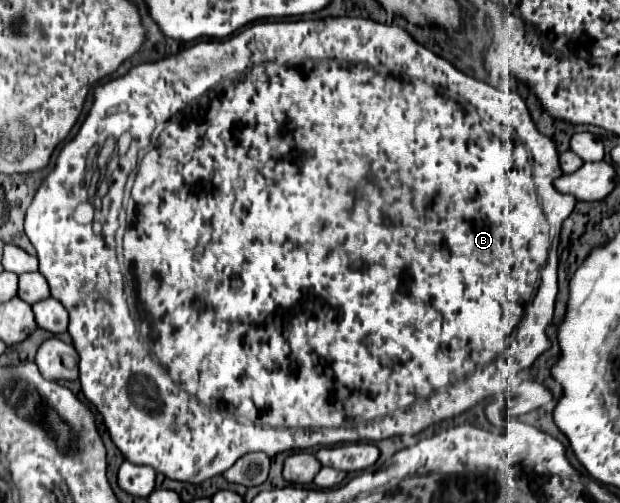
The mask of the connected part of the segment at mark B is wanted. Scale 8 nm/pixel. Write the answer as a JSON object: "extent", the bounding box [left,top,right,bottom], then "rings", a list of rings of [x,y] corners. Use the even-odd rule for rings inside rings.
{"extent":[24,16,578,484],"rings":[[[348,16],[262,22],[228,40],[198,42],[162,60],[138,64],[124,76],[98,86],[94,96],[96,102],[78,134],[62,148],[54,170],[38,188],[26,212],[24,228],[38,252],[40,272],[50,284],[52,296],[70,314],[68,332],[80,354],[82,392],[104,416],[112,442],[120,448],[126,460],[152,466],[170,480],[202,484],[208,478],[224,474],[248,452],[266,452],[272,458],[286,450],[306,450],[362,440],[378,442],[402,434],[414,436],[436,422],[470,410],[484,398],[504,394],[502,390],[508,390],[512,372],[516,374],[530,368],[534,360],[550,348],[546,326],[552,320],[558,294],[560,230],[562,222],[572,214],[578,202],[574,196],[554,188],[554,180],[562,176],[556,144],[552,138],[538,132],[526,102],[516,92],[504,92],[462,74],[450,62],[418,44],[406,30]],[[168,120],[170,122],[162,130],[156,146],[140,162],[126,210],[126,278],[134,282],[138,298],[138,316],[132,318],[124,296],[124,276],[116,258],[114,234],[118,230],[118,208],[122,206],[122,192],[128,177],[138,166],[138,150],[146,148],[154,128]],[[124,132],[132,136],[132,144],[130,150],[120,156],[120,178],[104,196],[104,210],[108,212],[104,228],[100,234],[94,234],[92,224],[82,226],[72,218],[76,204],[84,202],[88,194],[86,158],[92,148],[100,150],[106,138],[118,138]]]}

